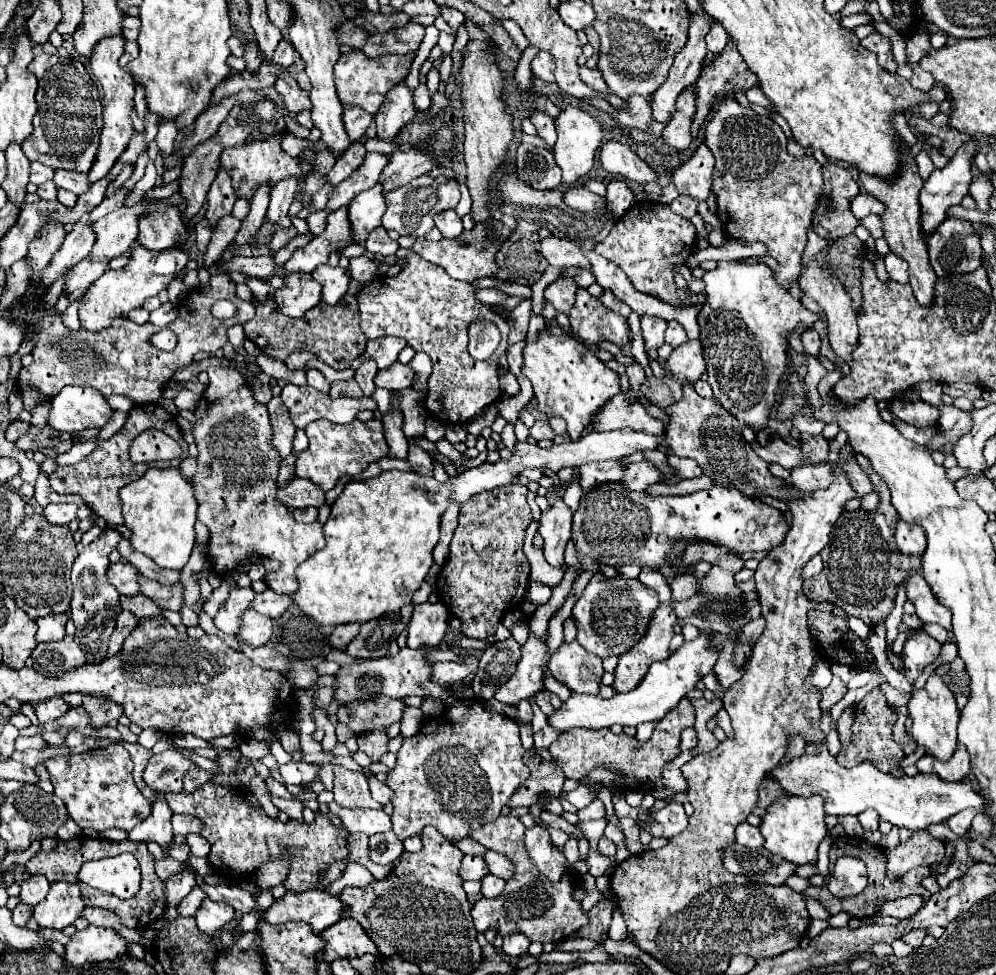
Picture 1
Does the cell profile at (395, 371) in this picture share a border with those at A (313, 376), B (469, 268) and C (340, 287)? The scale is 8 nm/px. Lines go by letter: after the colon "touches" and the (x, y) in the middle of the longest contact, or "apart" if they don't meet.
A: apart
B: apart
C: apart

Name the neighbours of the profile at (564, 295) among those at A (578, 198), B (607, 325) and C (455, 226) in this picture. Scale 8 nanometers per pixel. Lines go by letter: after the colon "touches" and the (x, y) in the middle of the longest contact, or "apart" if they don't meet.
A: apart
B: touches (574, 301)
C: apart

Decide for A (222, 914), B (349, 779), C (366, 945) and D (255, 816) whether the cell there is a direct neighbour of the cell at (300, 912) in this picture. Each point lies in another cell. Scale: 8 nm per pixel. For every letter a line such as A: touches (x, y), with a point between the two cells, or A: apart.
A: apart
B: apart
C: touches (330, 926)
D: touches (301, 892)

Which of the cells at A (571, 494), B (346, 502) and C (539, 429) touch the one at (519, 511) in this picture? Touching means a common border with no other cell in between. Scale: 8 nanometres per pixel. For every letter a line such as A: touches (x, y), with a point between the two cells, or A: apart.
A: apart
B: touches (488, 489)
C: apart

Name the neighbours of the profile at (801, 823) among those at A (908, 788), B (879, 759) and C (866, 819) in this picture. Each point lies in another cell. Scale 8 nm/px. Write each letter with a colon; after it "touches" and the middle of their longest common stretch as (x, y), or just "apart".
A: touches (812, 794)
B: apart
C: apart

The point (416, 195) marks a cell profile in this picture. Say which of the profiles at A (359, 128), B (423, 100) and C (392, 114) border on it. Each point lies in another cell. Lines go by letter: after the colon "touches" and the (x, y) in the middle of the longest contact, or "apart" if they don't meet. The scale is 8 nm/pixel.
A: apart
B: apart
C: apart

